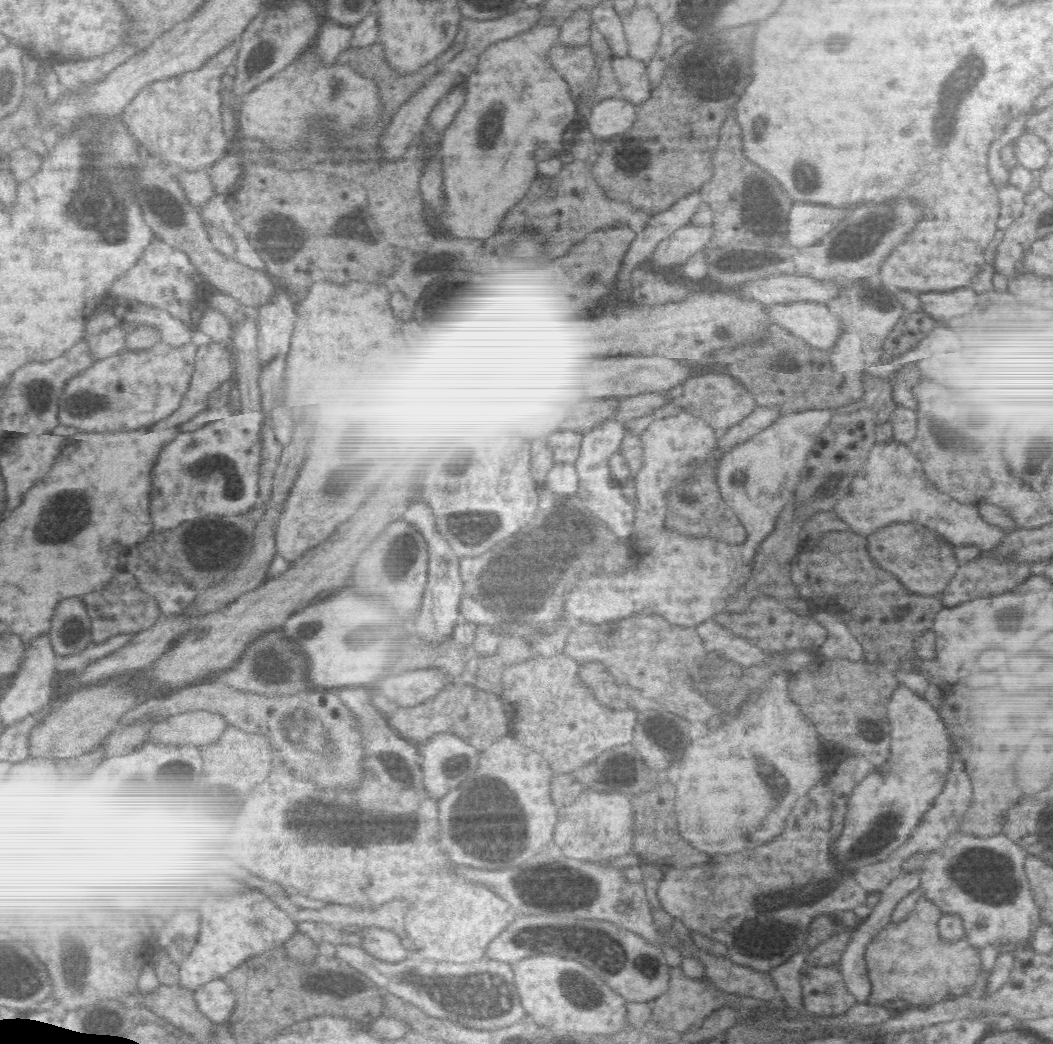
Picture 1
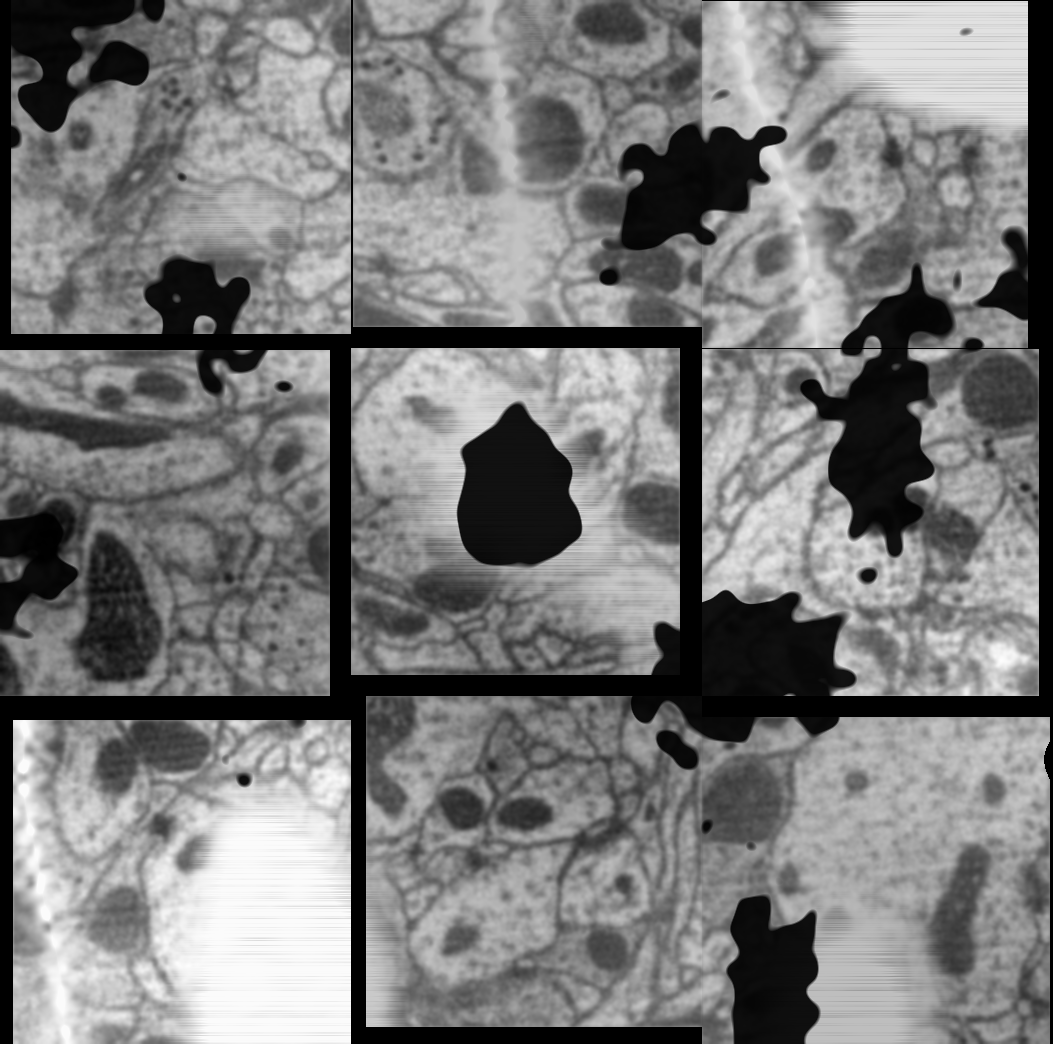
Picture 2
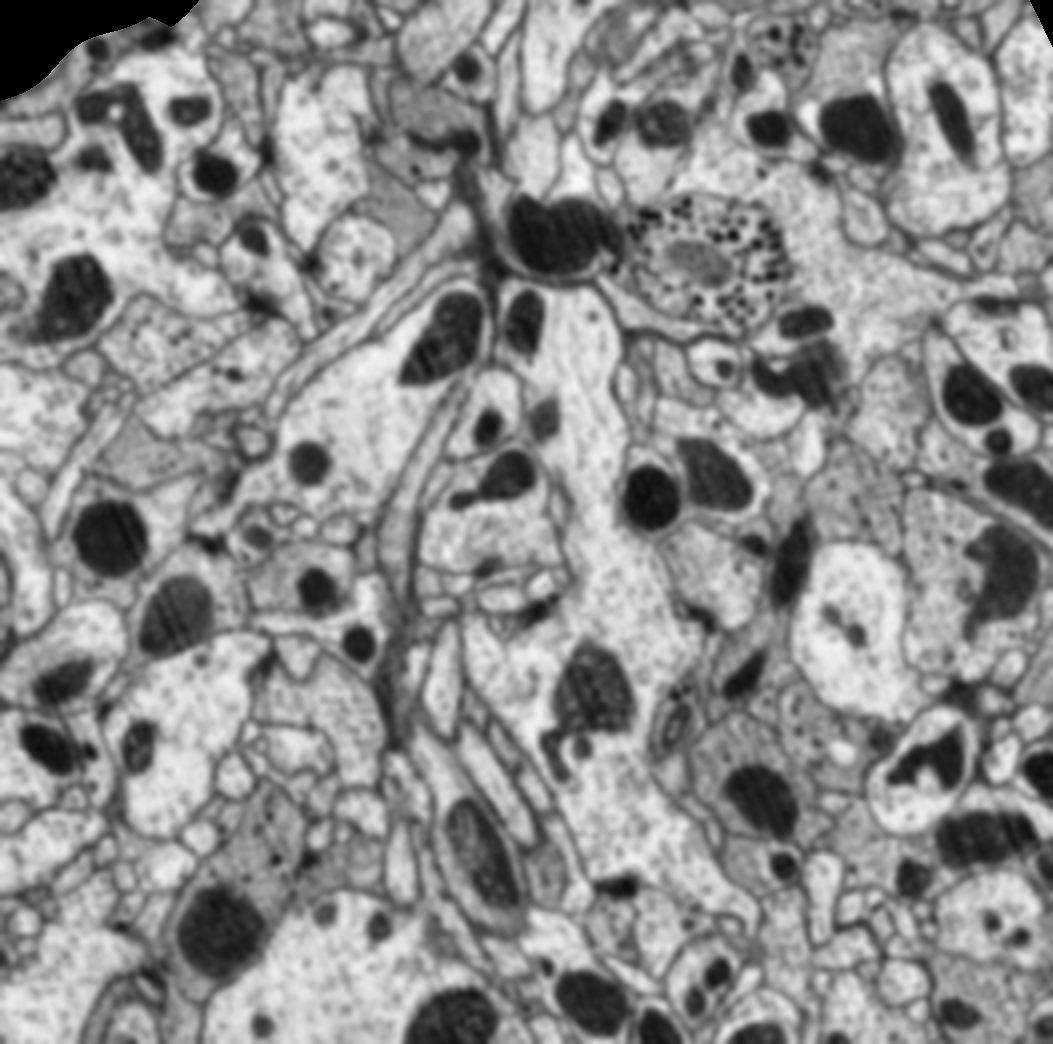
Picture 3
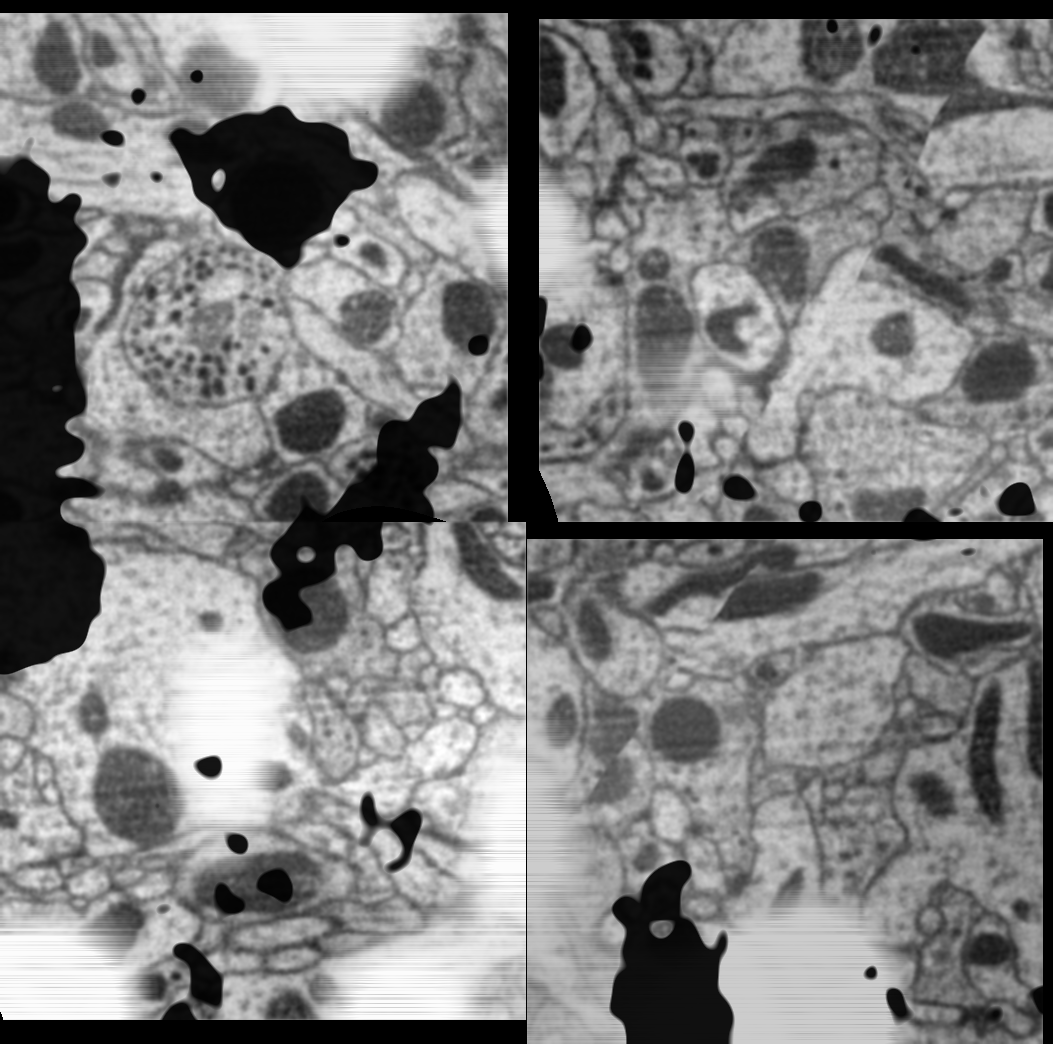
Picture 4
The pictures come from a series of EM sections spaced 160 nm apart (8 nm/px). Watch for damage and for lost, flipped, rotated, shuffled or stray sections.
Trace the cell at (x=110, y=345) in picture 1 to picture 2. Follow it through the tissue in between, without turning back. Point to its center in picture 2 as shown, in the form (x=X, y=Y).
(x=504, y=763)

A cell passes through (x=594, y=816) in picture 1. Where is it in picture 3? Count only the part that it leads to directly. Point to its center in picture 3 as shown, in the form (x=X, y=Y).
(x=806, y=444)

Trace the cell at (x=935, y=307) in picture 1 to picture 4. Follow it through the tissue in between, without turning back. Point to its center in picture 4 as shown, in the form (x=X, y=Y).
(x=87, y=884)

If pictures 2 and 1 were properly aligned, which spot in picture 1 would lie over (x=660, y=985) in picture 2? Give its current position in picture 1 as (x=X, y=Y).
(x=257, y=577)

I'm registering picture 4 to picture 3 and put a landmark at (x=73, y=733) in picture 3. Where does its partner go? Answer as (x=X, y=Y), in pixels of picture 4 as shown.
(x=539, y=588)

